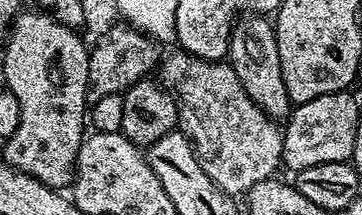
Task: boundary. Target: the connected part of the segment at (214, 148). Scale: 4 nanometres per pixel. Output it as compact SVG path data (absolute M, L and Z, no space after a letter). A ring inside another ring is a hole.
M186 53L171 55L162 60L162 82L173 92L176 103L179 104L179 122L184 135L188 136L196 148L204 151L198 152L201 169L214 181L222 191L232 197L242 196L250 191L253 185L272 178L275 170L280 170L283 158L283 132L280 124L271 119L260 107L245 93L237 73L227 61L212 61L198 59Z

